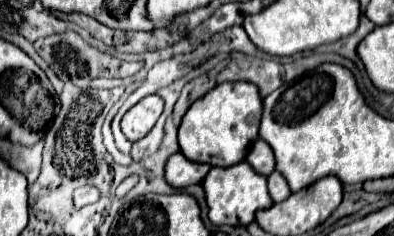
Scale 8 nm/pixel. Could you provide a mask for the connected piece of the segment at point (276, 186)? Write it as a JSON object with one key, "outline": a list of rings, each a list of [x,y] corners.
{"outline":[[[273,171],[267,179],[269,179],[269,195],[271,195],[271,199],[275,203],[279,203],[279,201],[283,201],[283,199],[287,199],[291,195],[287,179],[279,171]]]}

